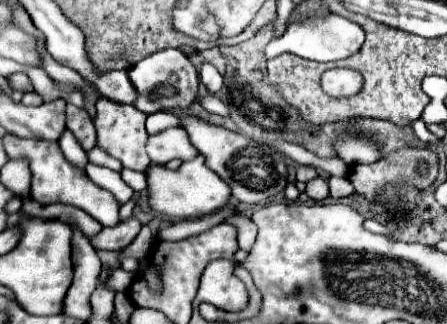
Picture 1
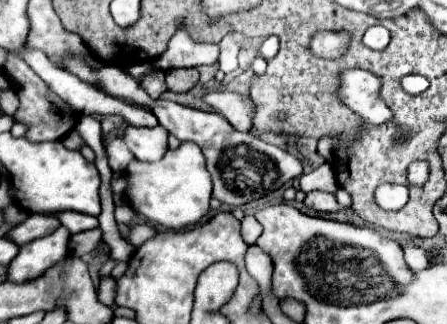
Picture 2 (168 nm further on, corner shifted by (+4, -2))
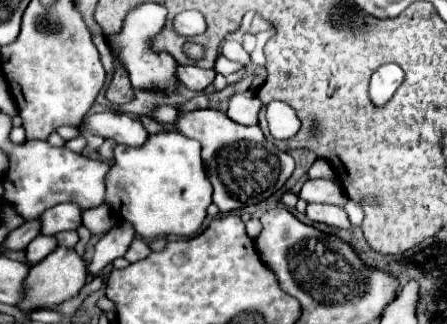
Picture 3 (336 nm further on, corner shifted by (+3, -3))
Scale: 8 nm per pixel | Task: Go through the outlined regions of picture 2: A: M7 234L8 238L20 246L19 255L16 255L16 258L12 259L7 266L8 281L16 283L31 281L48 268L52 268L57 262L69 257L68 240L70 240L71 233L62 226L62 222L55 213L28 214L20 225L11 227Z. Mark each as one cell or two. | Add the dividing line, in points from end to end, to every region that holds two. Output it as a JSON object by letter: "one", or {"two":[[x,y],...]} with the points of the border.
{"A":{"two":[[61,226],[40,236],[20,246]]}}

